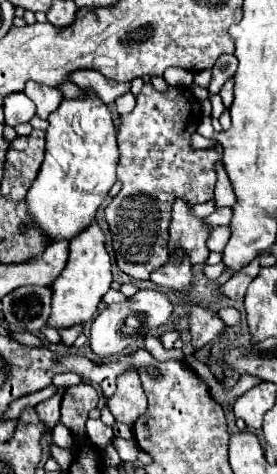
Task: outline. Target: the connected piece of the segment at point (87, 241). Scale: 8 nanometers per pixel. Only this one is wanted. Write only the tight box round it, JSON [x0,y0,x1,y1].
[47,221,111,329]

